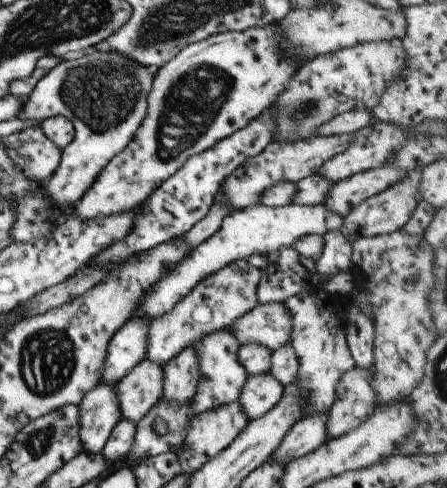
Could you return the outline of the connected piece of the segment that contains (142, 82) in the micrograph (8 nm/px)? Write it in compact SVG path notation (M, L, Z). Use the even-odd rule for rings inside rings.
M94 47L84 53L63 58L36 84L35 89L24 100L17 117L20 117L22 121L41 122L46 118L61 115L72 121L75 127L74 141L62 150L58 169L51 179L43 184L46 195L52 199L52 209L74 207L91 188L93 181L96 181L95 177L98 177L101 169L104 169L113 157L126 149L126 145L132 141L146 117L148 111L146 99L152 89L152 81L154 81L154 74L150 73L144 65L124 55L118 55L114 51Z

